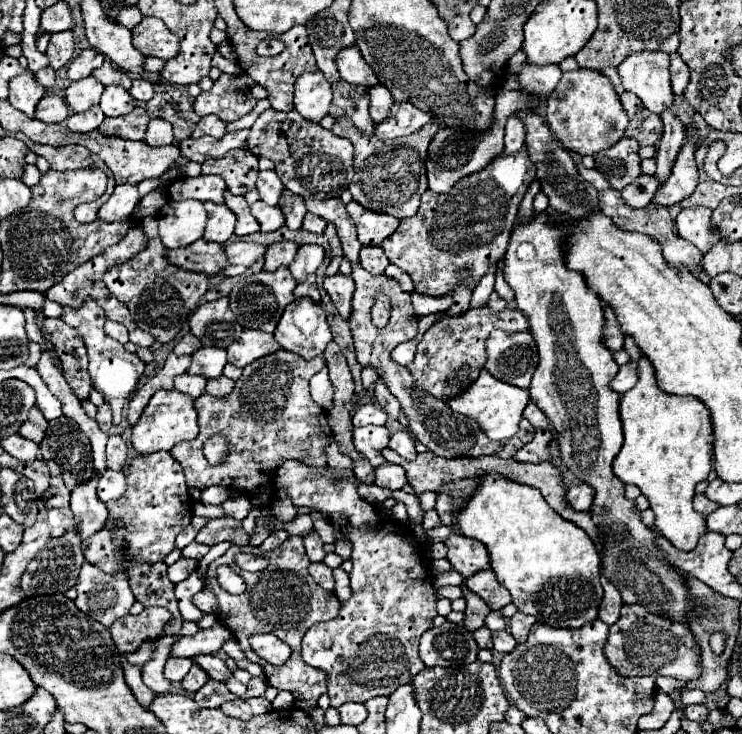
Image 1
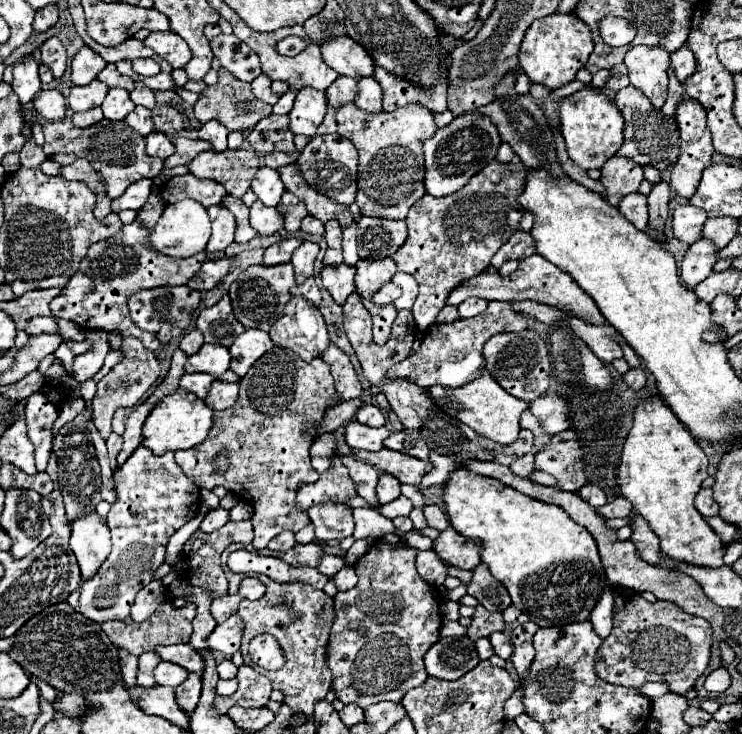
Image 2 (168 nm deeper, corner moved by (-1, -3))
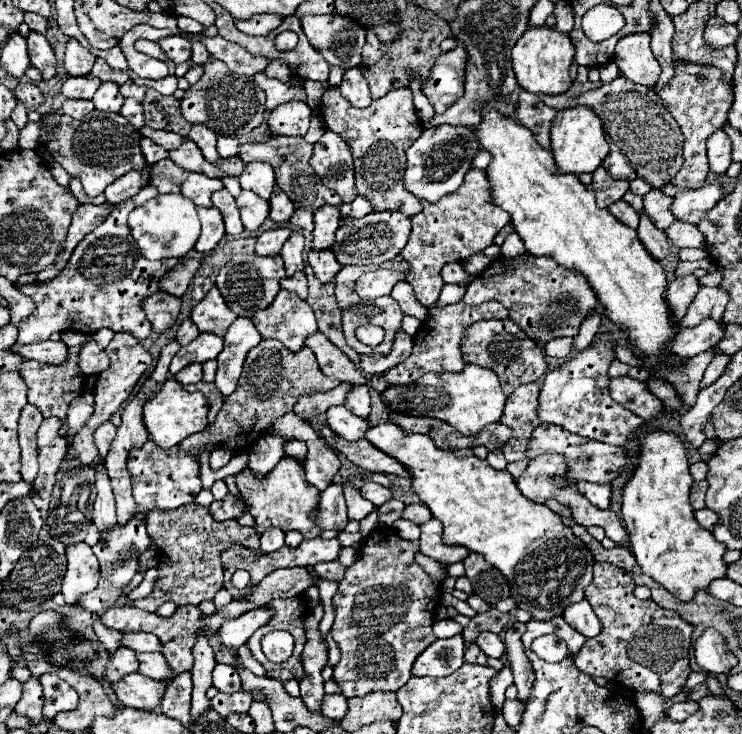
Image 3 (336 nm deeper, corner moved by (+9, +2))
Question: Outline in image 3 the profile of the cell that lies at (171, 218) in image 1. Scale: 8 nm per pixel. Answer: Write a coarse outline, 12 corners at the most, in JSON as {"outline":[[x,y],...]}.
{"outline":[[158,194],[128,228],[148,260],[184,258],[200,236],[196,204]]}

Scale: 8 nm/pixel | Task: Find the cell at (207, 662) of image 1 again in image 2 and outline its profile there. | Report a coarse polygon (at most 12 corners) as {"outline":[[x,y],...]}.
{"outline":[[188,643],[160,647],[162,661],[176,663],[196,675],[204,657]]}

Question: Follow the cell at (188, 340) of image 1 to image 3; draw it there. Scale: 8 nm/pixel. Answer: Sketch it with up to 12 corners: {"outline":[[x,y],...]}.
{"outline":[[190,318],[176,332],[178,344],[186,346],[198,338],[200,330]]}

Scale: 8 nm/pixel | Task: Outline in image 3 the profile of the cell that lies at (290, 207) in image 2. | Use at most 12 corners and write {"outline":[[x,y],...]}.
{"outline":[[278,186],[270,196],[270,218],[288,222],[294,204]]}

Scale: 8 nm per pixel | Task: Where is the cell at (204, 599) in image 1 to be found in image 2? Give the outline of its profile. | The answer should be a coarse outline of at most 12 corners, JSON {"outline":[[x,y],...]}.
{"outline":[[234,595],[212,601],[212,617],[222,623],[238,609]]}

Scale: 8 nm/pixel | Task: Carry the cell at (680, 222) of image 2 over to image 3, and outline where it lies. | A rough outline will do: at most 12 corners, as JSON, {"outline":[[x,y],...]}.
{"outline":[[662,190],[644,196],[644,212],[660,230],[674,222],[672,198]]}

